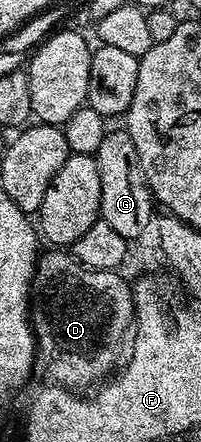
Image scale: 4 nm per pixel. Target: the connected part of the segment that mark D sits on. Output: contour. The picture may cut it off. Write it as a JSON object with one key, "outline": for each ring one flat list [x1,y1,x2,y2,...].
{"outline":[[68,251,48,252,52,253,39,254,30,290,30,320,38,357,42,365,44,361,44,369,55,384,73,391,88,391,113,376,121,364,120,352,123,349,125,352,130,330,136,320,134,289,119,277,119,272,88,269,77,263]]}

